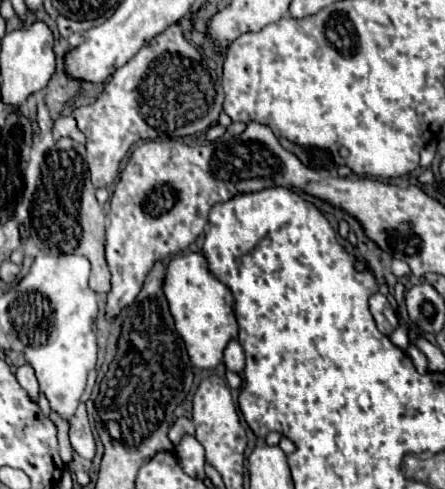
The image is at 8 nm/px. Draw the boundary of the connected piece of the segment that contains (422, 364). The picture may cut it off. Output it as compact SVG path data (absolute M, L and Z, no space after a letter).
M409 342L409 348L407 348L407 354L409 354L409 358L413 360L413 364L415 364L415 368L417 368L417 372L427 372L427 358L425 358L425 354L413 344L413 342Z

